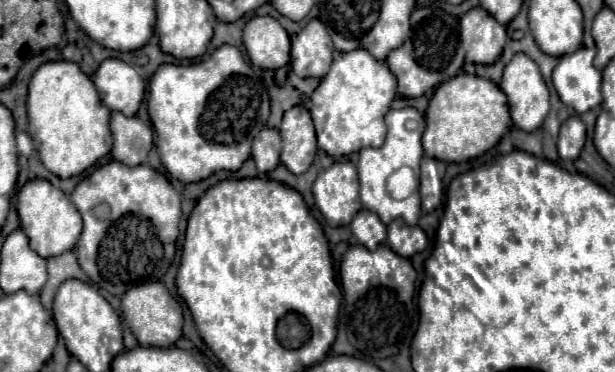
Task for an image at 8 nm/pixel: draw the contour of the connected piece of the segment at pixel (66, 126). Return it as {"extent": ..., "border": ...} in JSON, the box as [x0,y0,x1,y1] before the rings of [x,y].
{"extent":[26,61,112,179],"border":[[[50,61],[50,63],[44,63],[42,67],[38,67],[36,73],[34,73],[32,79],[30,79],[30,85],[28,85],[28,101],[26,101],[26,107],[28,107],[28,135],[32,137],[32,141],[34,141],[34,137],[36,137],[36,151],[38,151],[38,155],[40,155],[42,163],[46,165],[46,169],[50,169],[54,175],[58,175],[58,177],[62,177],[62,179],[80,175],[80,173],[84,173],[86,169],[90,169],[92,165],[96,165],[102,157],[108,155],[108,151],[110,151],[110,147],[112,147],[112,135],[110,135],[110,129],[108,129],[108,119],[110,119],[110,113],[112,113],[112,111],[110,111],[108,107],[104,107],[104,103],[100,103],[100,97],[98,97],[98,91],[96,91],[96,87],[94,87],[92,79],[90,79],[86,73],[82,73],[76,63],[70,63],[70,61]]]}

